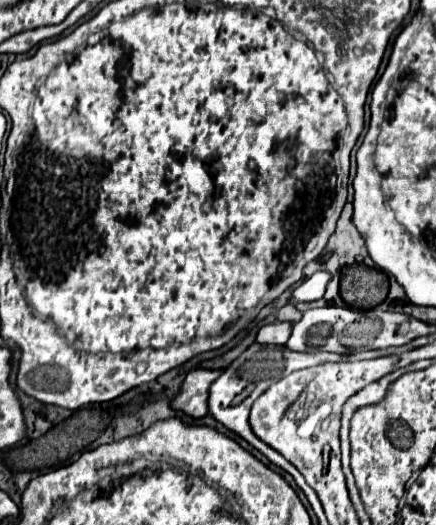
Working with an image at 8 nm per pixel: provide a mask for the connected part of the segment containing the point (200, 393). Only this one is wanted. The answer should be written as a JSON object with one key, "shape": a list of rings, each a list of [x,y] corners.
{"shape":[[[191,370],[183,384],[179,394],[171,400],[173,410],[181,410],[191,418],[203,418],[207,414],[207,396],[211,382],[221,374],[223,370]]]}

